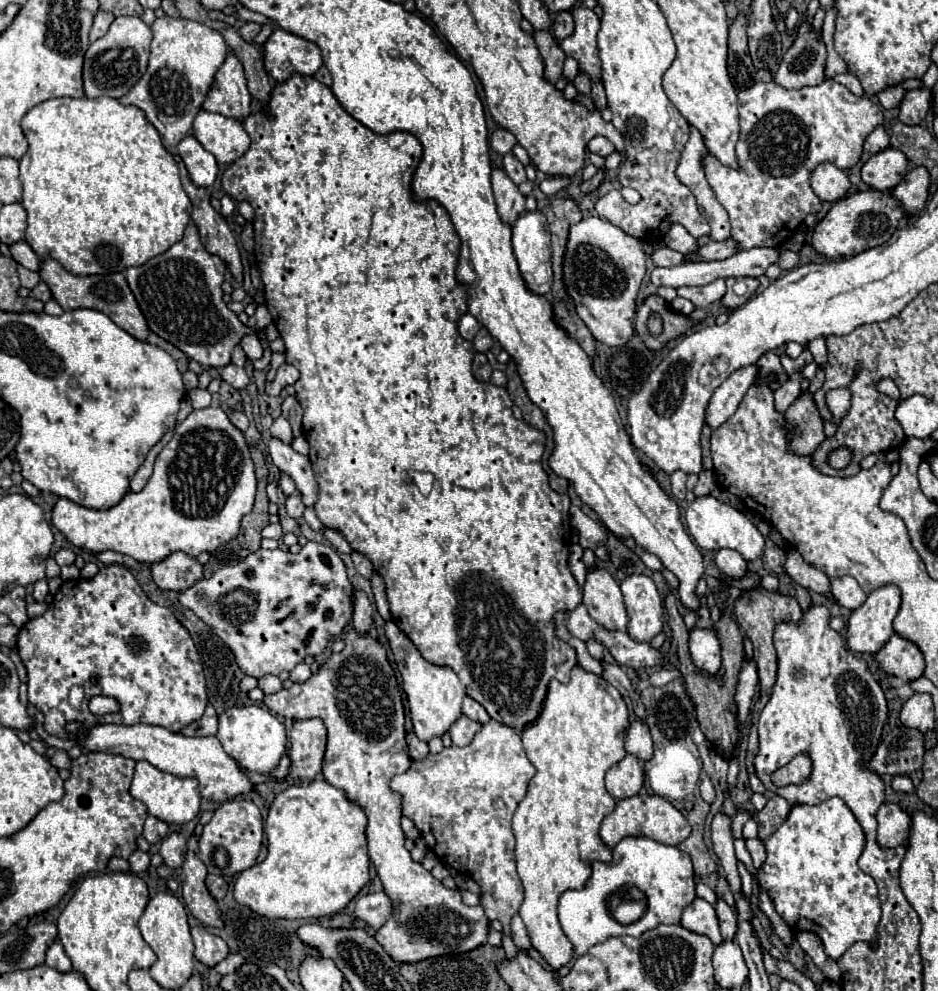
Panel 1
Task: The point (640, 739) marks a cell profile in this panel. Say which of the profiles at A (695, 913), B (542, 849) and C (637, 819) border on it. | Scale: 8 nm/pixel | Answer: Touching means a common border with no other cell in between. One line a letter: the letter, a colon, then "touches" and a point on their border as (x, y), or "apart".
A: apart
B: touches (624, 738)
C: apart

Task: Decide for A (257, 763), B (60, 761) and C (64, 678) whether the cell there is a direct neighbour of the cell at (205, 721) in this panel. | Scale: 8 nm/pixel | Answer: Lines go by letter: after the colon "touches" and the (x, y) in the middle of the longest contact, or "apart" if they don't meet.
A: touches (217, 725)
B: apart
C: touches (194, 720)

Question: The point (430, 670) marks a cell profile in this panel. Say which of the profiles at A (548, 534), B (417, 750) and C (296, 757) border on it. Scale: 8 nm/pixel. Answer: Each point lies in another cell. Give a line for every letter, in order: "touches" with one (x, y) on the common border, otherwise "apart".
A: touches (429, 661)
B: touches (419, 739)
C: apart

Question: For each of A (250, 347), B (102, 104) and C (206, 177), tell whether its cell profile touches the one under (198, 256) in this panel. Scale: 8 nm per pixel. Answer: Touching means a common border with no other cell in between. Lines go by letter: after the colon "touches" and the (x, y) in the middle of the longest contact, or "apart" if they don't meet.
A: touches (244, 335)
B: touches (159, 254)
C: apart

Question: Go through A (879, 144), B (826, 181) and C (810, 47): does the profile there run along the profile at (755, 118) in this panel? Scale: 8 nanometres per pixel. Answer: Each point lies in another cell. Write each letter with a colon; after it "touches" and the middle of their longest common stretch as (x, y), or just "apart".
A: touches (868, 135)
B: touches (810, 176)
C: touches (797, 89)

